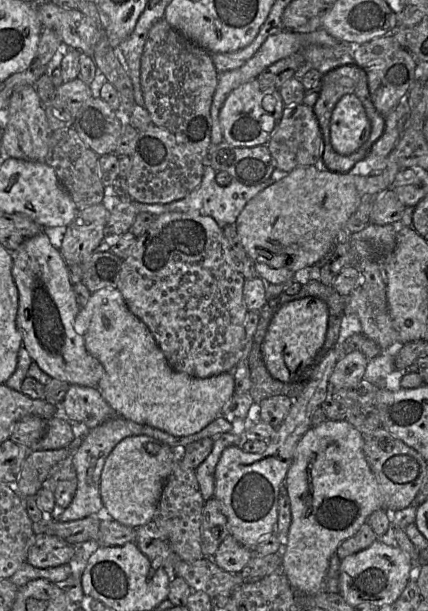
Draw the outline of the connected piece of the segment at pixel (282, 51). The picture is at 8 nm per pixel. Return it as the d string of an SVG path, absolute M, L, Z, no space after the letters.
M319 28L316 31L312 32L293 32L290 30L281 30L278 33L272 34L266 38L257 52L242 66L225 72L218 73L218 80L217 85L215 88L215 92L212 99L212 104L210 107L210 117L212 121L212 128L211 128L211 144L216 145L223 141L223 133L222 127L219 120L219 113L224 100L226 99L227 95L239 85L246 83L250 80L255 79L261 72L266 70L268 66L273 64L274 62L286 58L291 54L299 52L303 47L308 45L321 45L332 47L334 51L334 55L336 58L340 58L345 54L351 54L357 45L361 44L352 44L349 42L341 41L330 34L328 34L323 28Z

